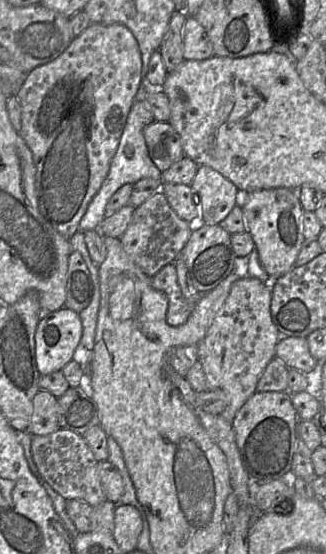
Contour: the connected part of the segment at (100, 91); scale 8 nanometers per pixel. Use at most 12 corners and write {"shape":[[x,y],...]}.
{"shape":[[92,23],[17,97],[39,211],[70,240],[142,81]]}

